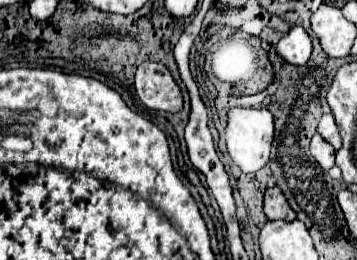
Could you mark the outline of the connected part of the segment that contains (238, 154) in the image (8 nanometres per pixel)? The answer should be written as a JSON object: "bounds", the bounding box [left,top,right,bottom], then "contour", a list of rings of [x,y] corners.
{"bounds":[226,107,274,173],"contour":[[[232,107],[228,111],[226,125],[226,149],[232,161],[244,171],[254,173],[266,165],[270,157],[270,147],[274,139],[274,119],[268,109],[252,109],[252,107]]]}

